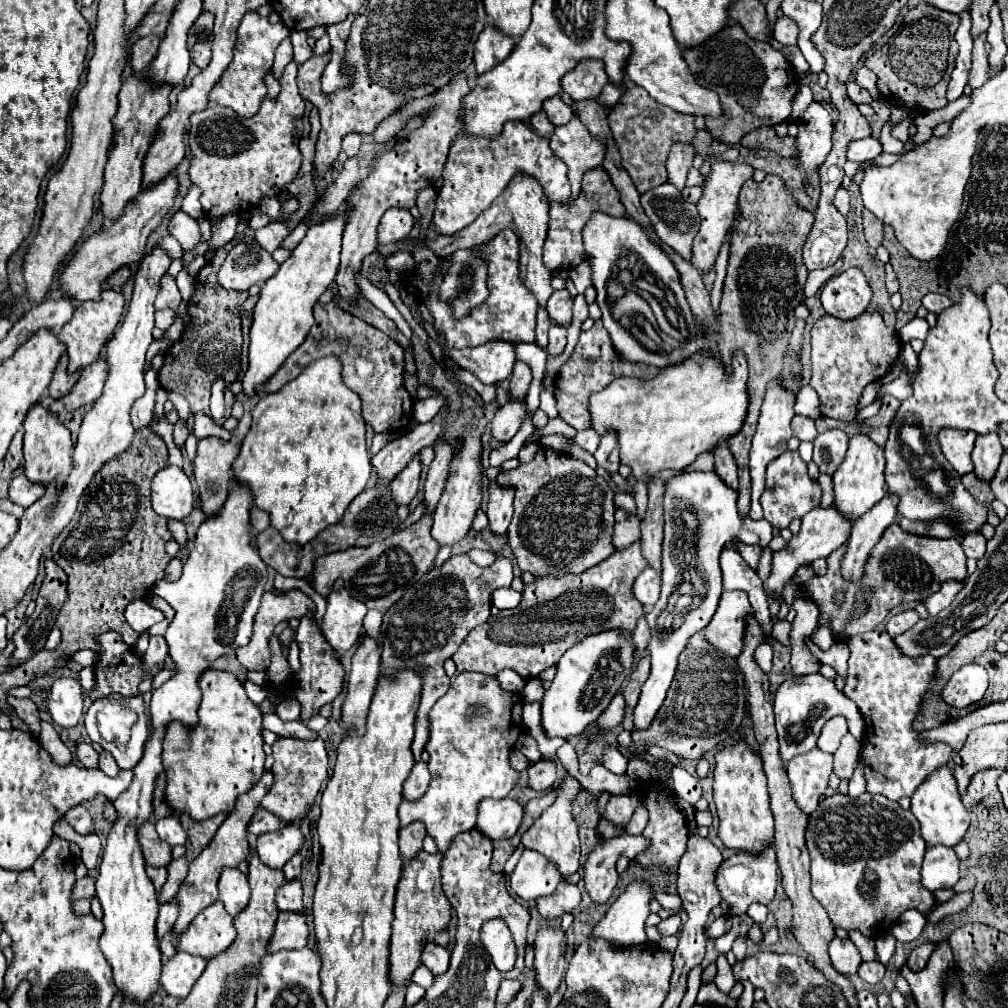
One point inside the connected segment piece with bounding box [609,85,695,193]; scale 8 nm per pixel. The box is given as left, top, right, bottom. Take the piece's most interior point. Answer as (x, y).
(644, 130)

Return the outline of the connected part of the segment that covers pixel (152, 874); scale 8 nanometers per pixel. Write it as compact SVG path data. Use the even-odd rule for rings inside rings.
M147 867L147 875L155 885L155 891L161 891L163 883L167 881L167 869L165 867Z

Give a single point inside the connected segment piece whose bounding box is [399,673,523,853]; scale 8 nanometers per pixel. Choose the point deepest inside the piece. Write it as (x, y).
(473, 728)

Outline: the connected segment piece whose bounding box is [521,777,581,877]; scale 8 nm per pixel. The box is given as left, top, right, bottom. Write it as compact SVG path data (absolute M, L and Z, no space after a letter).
M569 777L563 783L561 793L557 795L555 803L543 811L543 815L523 833L521 843L527 849L533 849L537 853L541 853L543 857L547 857L547 861L551 861L553 865L557 865L561 877L569 877L573 873L577 873L579 869L579 837L577 837L577 825L573 821L571 815L571 799L581 791L579 781L575 781L573 777Z

